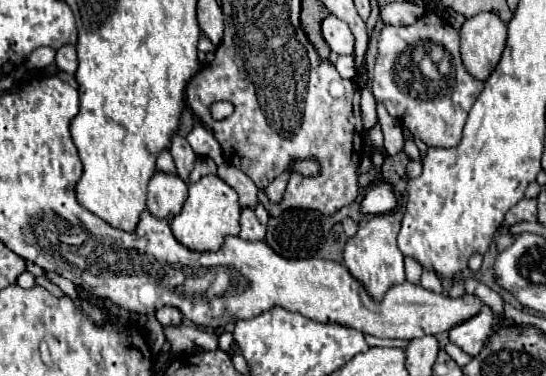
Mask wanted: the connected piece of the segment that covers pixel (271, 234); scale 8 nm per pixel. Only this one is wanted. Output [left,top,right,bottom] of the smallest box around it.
[265,184,375,258]

